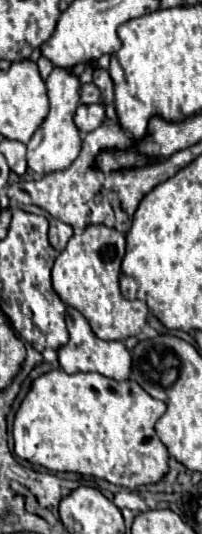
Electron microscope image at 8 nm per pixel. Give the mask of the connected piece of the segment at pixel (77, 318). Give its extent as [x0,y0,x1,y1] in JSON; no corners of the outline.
[58,307,132,381]

